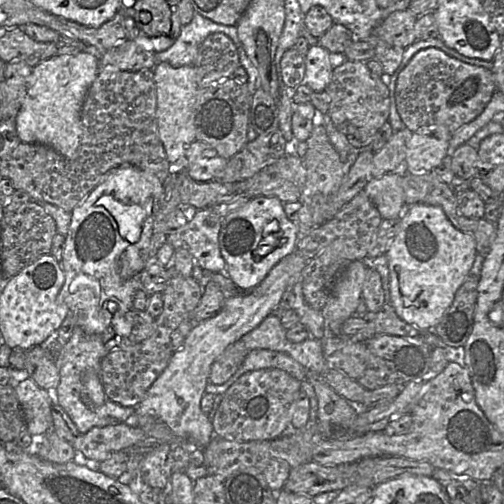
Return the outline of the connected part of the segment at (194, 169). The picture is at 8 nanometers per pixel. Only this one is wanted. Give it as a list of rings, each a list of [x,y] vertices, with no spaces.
[[[195,140],[187,146],[185,167],[188,175],[195,181],[215,180],[221,175],[227,162],[227,159],[205,142]]]

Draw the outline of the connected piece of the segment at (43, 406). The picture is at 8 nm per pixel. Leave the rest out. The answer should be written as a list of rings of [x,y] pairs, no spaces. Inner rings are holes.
[[[30,377],[14,387],[22,408],[25,426],[31,435],[45,434],[52,426],[52,400],[48,391],[40,388]]]

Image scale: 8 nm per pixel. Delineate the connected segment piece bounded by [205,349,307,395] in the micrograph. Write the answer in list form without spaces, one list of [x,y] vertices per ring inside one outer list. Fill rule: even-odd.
[[[251,349],[248,351],[243,363],[238,370],[223,384],[215,385],[208,382],[205,388],[206,393],[213,395],[224,394],[237,379],[245,373],[267,368],[279,368],[299,381],[306,380],[306,369],[290,355],[268,349]]]

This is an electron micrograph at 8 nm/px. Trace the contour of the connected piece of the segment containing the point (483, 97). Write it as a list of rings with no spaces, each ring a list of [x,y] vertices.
[[[429,47],[417,52],[400,72],[395,89],[396,108],[405,128],[412,132],[429,125],[444,125],[453,133],[482,113],[495,90],[496,83],[491,70],[462,62],[438,48]]]

